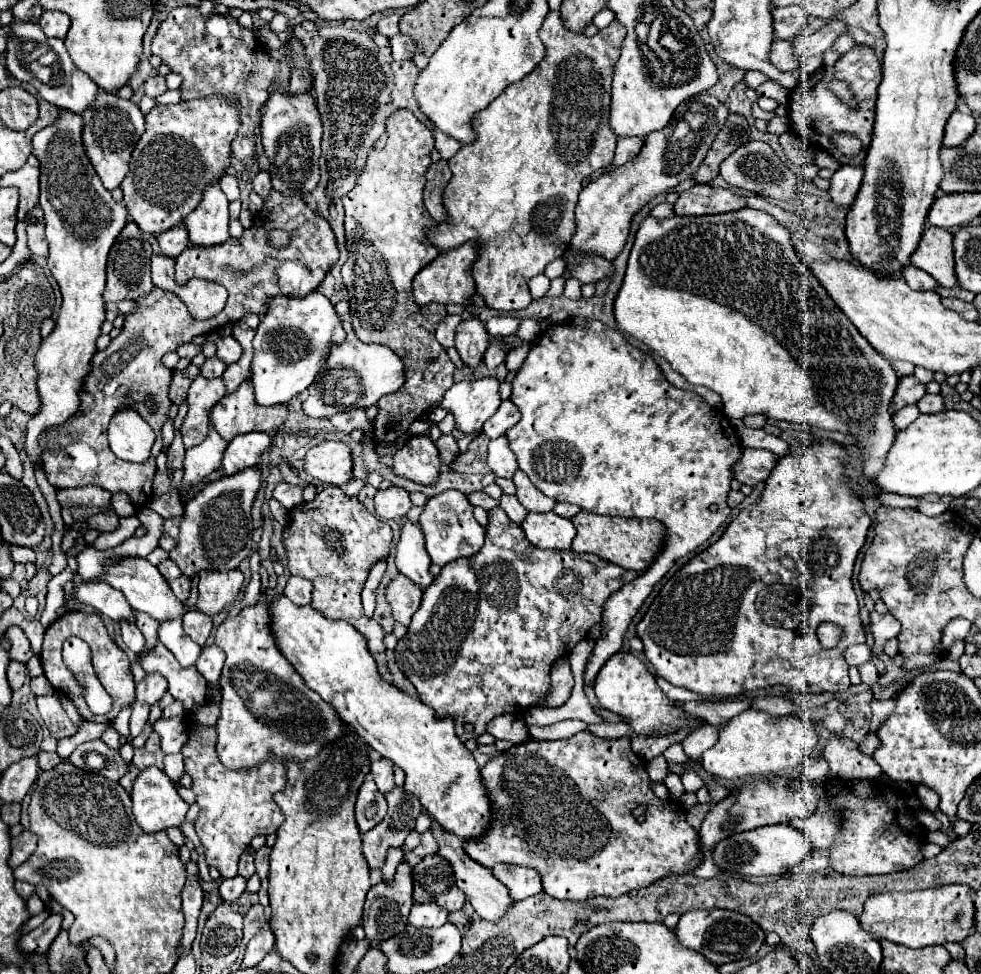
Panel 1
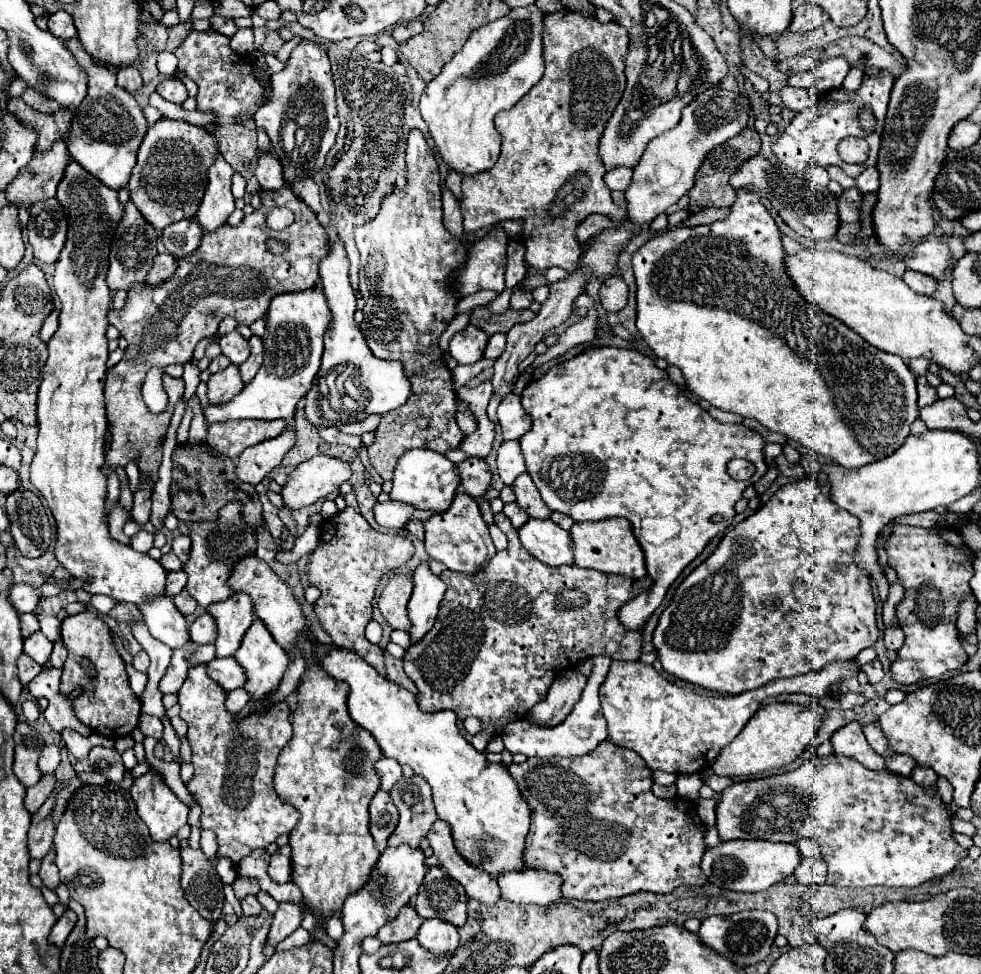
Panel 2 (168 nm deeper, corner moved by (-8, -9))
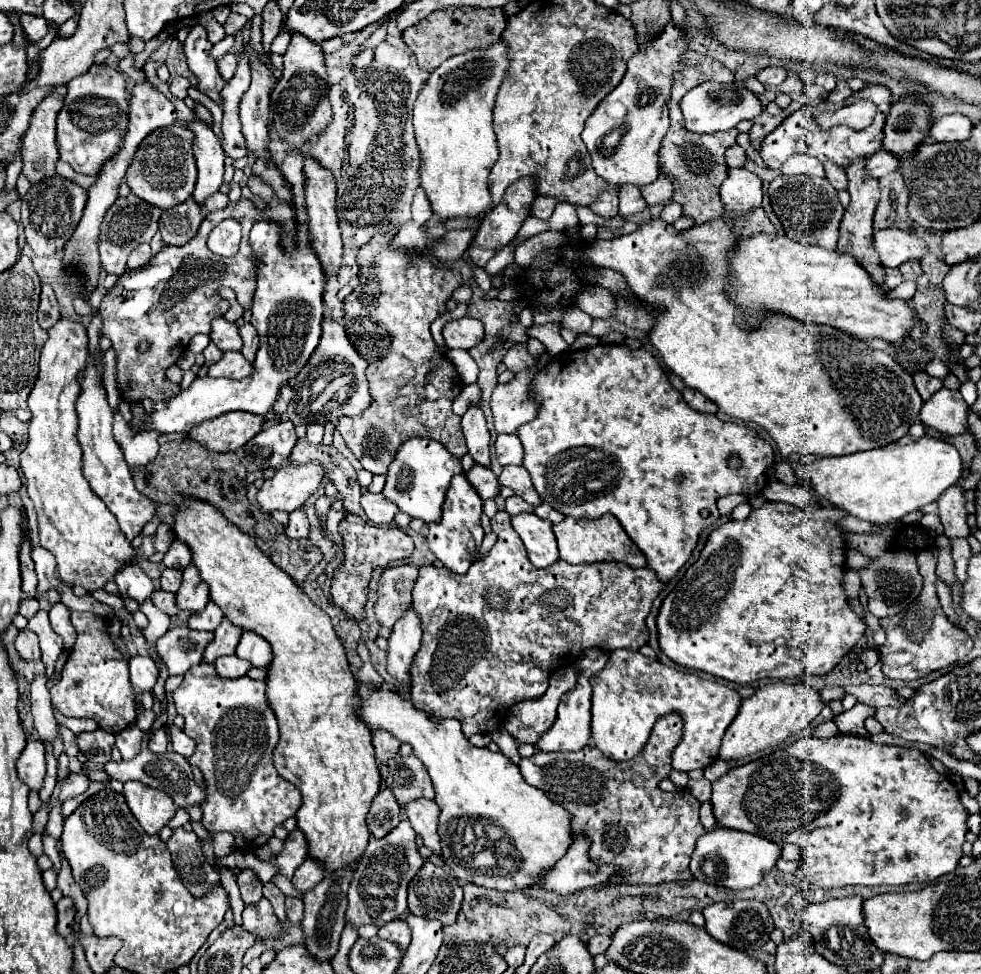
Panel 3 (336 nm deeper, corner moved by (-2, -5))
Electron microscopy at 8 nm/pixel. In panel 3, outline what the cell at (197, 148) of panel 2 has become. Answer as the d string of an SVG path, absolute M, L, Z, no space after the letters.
M179 123L171 125L171 129L157 129L155 133L151 133L151 137L147 137L143 145L139 145L139 153L135 153L125 175L131 193L159 209L169 209L191 197L197 181L197 167L191 145L193 133Z

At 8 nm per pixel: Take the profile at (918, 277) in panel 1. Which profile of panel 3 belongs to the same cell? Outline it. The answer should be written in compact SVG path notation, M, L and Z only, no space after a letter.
M905 261L903 265L899 265L899 271L901 271L901 275L903 275L903 279L919 279L919 275L921 275L921 265L919 265L919 261Z

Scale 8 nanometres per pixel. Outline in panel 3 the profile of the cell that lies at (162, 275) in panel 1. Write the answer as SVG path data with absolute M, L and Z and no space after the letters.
M143 243L143 245L139 245L139 247L129 255L127 267L129 267L129 269L139 269L139 267L143 267L149 259L151 259L151 249L149 249L147 243Z

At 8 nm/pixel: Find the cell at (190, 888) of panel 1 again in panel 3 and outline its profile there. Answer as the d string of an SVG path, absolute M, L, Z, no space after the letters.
M177 827L167 841L167 847L173 855L173 865L183 885L195 897L207 893L213 885L219 883L219 871L203 857L197 835L193 831Z

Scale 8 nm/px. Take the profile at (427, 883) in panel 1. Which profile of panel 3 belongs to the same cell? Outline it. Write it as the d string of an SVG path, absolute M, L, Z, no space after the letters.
M425 861L409 887L409 913L425 919L437 919L443 925L453 925L459 913L463 891L457 879L443 867Z

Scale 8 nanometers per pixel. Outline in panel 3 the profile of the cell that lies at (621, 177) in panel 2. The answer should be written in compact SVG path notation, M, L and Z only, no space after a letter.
M623 185L623 189L619 191L619 213L621 217L631 217L635 213L641 213L647 207L641 189L635 185Z

